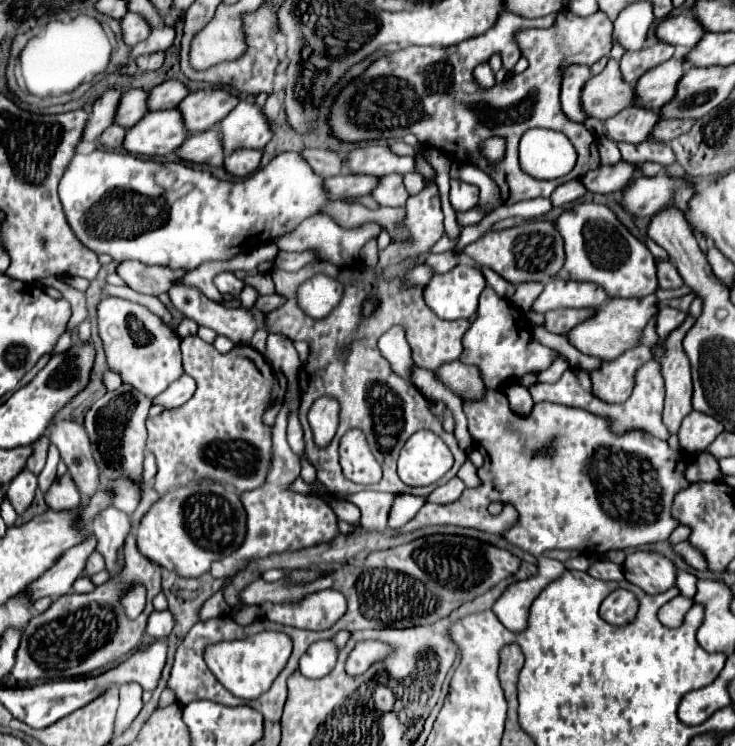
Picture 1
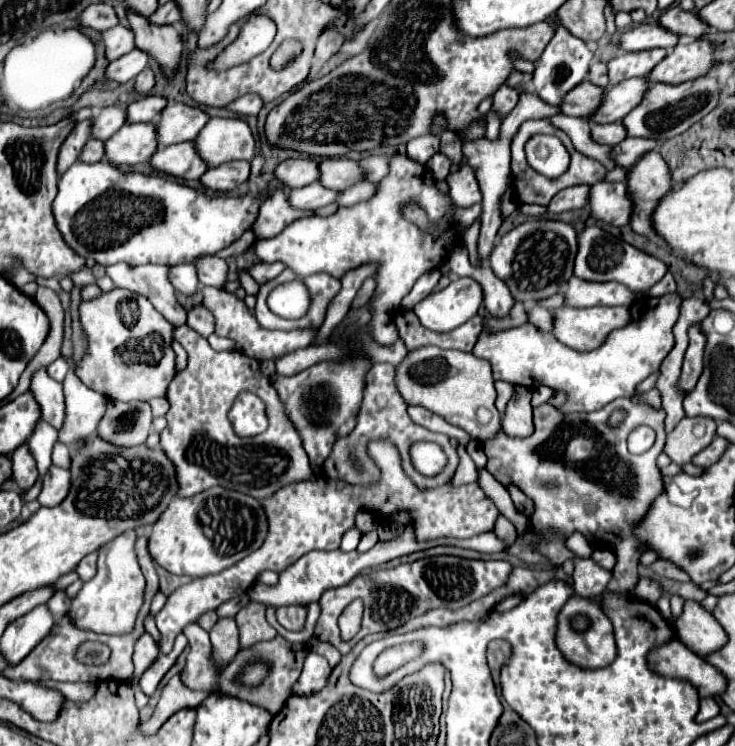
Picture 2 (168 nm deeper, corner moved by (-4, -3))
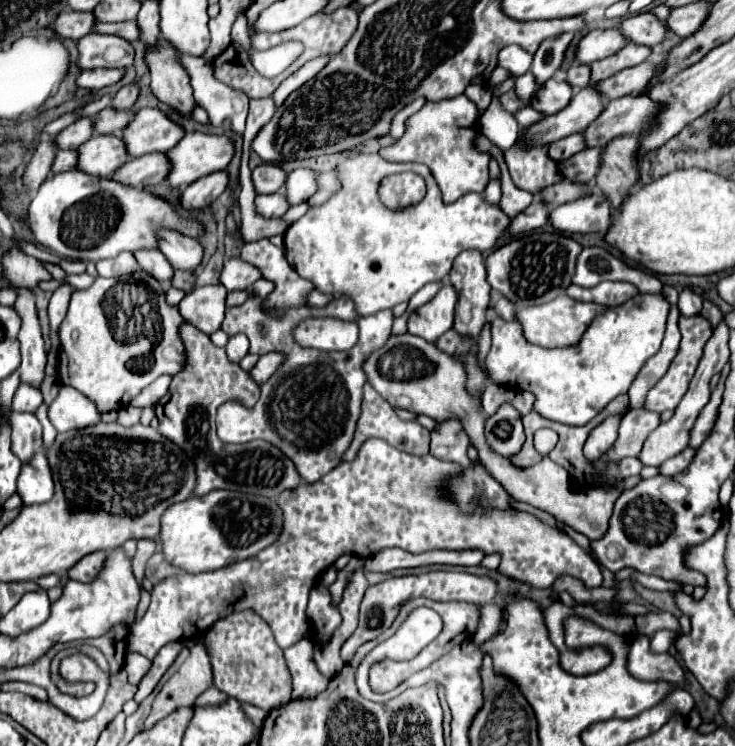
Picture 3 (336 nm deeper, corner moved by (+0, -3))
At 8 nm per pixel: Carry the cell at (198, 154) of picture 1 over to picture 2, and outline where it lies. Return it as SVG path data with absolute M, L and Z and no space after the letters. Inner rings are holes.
M194 141L158 149L158 153L150 159L150 163L154 169L182 179L200 179L208 171L208 165L196 151Z

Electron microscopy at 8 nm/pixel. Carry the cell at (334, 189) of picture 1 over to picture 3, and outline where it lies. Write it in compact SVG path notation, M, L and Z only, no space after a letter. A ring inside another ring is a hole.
M274 193L274 195L256 195L254 199L254 207L256 213L262 217L282 217L282 213L288 211L286 205L286 197L282 197L282 193Z

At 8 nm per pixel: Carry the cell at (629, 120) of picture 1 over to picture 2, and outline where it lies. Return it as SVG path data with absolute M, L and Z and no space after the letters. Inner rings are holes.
M592 123L590 125L592 129L592 137L598 141L598 143L608 143L608 145L618 145L622 143L628 135L626 135L626 127L622 123Z

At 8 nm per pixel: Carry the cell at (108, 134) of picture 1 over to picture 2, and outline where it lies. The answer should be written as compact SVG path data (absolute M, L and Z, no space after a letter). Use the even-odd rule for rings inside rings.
M90 139L80 155L80 159L86 163L96 163L96 161L102 161L104 157L106 157L106 149L104 149L104 141L100 139Z

